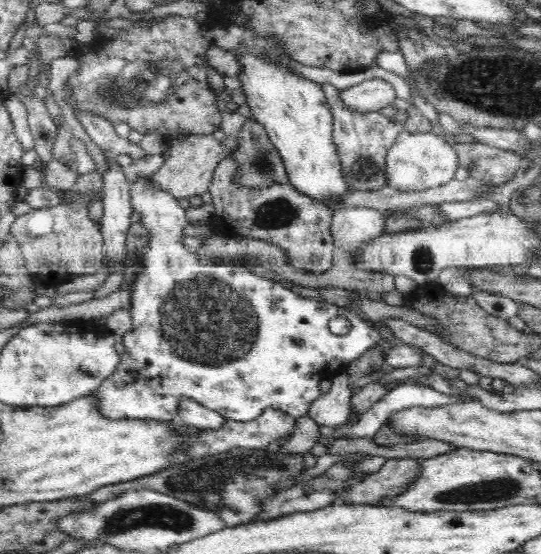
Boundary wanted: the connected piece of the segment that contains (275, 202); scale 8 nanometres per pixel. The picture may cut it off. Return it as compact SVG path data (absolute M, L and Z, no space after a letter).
M232 157L219 162L208 187L215 207L209 223L224 235L260 239L283 249L288 265L312 275L322 275L336 262L335 246L330 230L335 211L312 200L290 183L273 183L269 187L244 187L234 182L237 166Z

